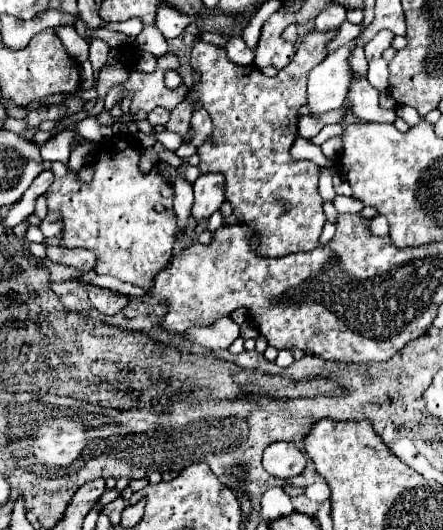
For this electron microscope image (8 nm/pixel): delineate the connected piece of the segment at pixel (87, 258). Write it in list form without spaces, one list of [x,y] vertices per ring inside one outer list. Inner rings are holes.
[[[46,245],[48,249],[48,259],[54,263],[62,263],[62,265],[72,265],[76,269],[96,269],[96,255],[90,249],[62,249],[62,247],[54,247],[54,245]]]

